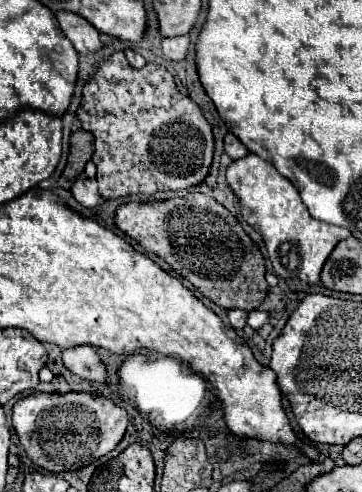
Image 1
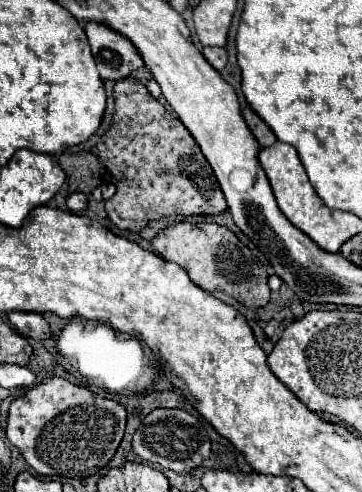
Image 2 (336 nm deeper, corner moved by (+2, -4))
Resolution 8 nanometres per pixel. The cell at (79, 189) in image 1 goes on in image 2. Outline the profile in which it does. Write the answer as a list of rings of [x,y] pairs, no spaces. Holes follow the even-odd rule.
[[[72,193],[66,201],[66,207],[72,213],[84,213],[88,209],[88,199],[84,193]]]

